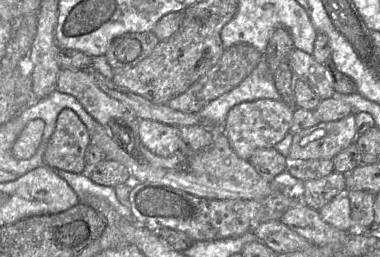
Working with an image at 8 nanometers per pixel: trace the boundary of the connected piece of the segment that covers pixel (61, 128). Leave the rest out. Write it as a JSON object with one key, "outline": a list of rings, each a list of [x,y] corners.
{"outline":[[[63,109],[57,116],[55,129],[43,157],[43,164],[62,171],[83,173],[85,152],[91,144],[89,132],[71,109]]]}

